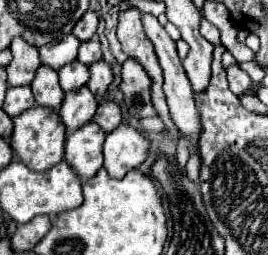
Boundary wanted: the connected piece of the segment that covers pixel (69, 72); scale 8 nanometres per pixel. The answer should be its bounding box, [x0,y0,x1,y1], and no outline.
[59,61,89,91]

